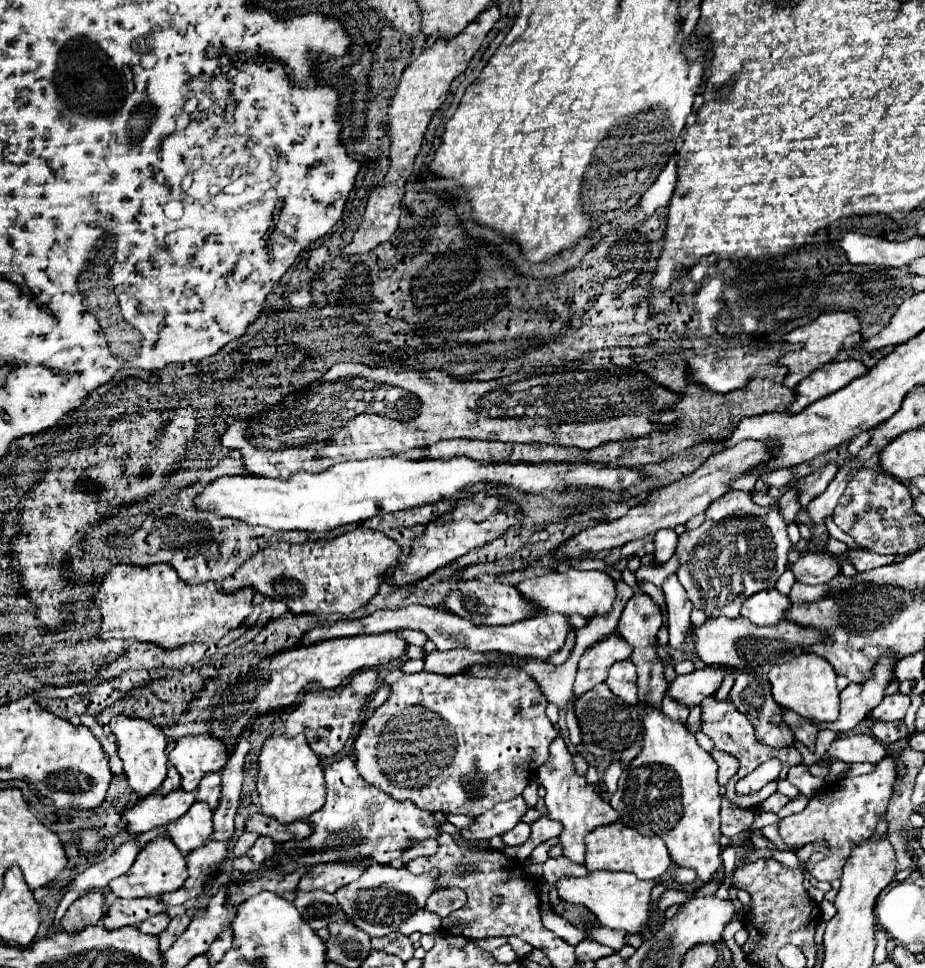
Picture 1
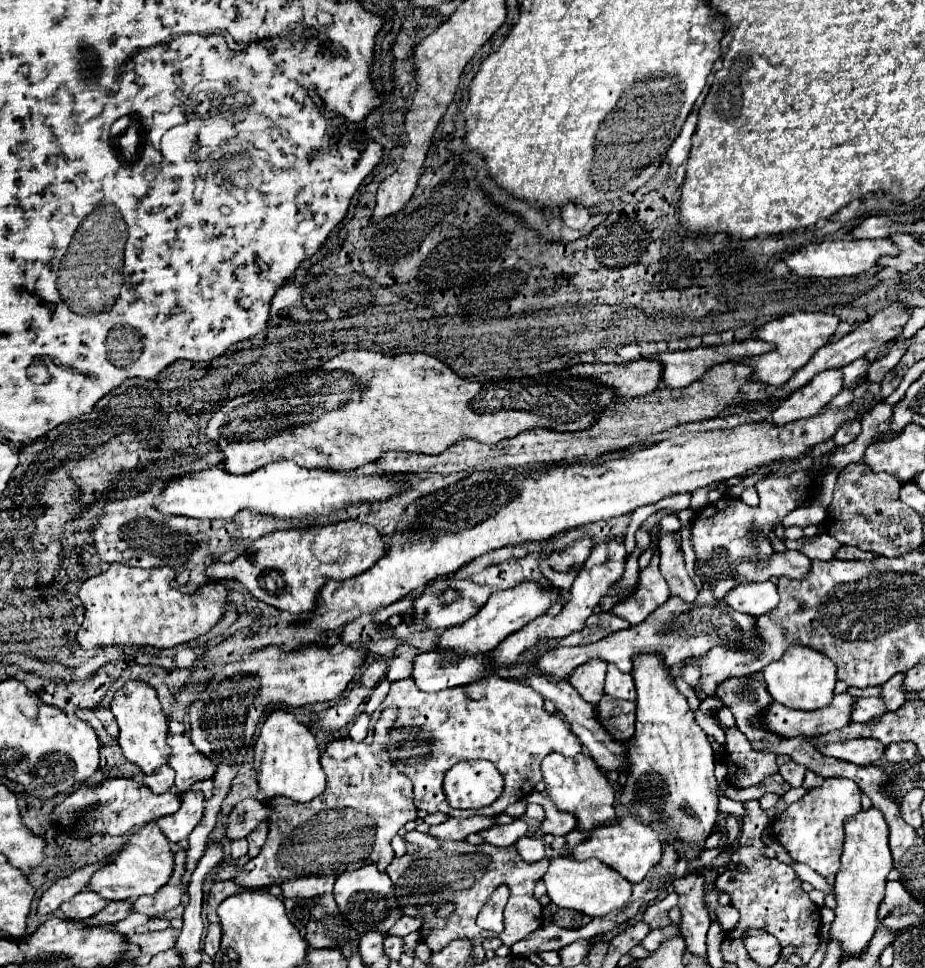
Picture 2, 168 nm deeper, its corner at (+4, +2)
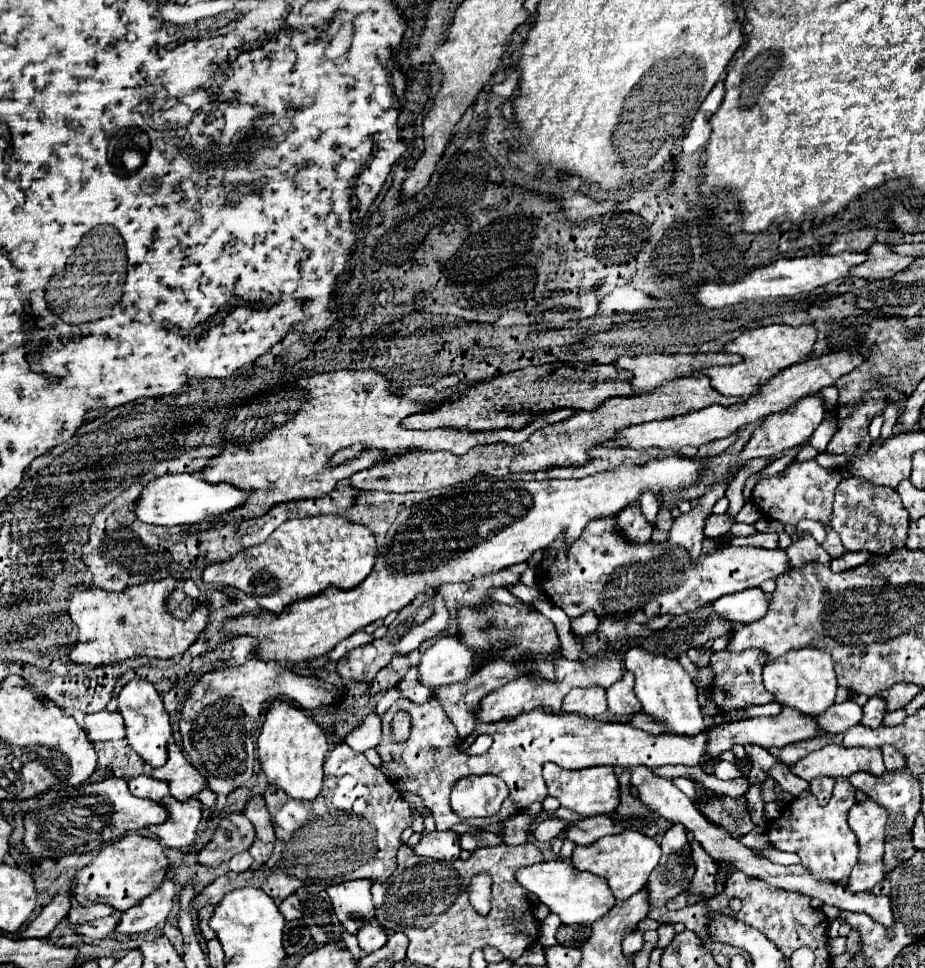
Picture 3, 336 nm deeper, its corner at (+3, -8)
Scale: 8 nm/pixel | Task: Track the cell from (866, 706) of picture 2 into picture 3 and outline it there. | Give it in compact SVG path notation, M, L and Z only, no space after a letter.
M847 700L843 704L829 706L829 710L825 710L819 716L815 716L815 720L817 720L819 730L837 734L837 732L847 730L851 726L857 726L861 722L861 714L863 714L861 706L855 704L853 700Z

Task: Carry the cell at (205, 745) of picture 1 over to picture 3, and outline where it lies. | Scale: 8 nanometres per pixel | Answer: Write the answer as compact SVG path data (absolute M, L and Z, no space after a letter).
M169 744L167 764L161 768L153 768L151 776L157 780L165 780L169 784L169 794L181 802L197 796L205 786L205 778L201 778L201 774L193 770L177 744Z

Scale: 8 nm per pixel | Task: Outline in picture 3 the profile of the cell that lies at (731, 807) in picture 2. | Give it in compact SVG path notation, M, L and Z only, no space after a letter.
M673 778L671 782L673 782L681 792L685 792L689 798L693 798L693 802L697 800L697 792L695 792L693 780L689 780L689 778Z

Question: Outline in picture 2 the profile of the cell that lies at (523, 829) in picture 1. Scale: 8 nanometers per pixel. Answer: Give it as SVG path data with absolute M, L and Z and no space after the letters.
M514 820L512 824L506 824L506 826L492 826L482 834L482 838L490 844L496 844L496 846L514 846L522 836L526 836L528 832L528 824L524 820Z

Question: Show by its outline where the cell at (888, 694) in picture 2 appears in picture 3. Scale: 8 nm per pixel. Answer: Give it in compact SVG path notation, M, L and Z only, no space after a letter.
M877 696L869 698L869 702L863 706L863 718L861 718L861 724L867 726L867 728L877 728L881 726L883 718L885 718L885 702Z

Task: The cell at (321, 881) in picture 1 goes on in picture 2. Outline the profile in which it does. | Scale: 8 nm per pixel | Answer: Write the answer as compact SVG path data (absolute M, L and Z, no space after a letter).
M302 876L294 880L286 880L280 884L284 898L314 898L326 892L332 892L336 876Z

